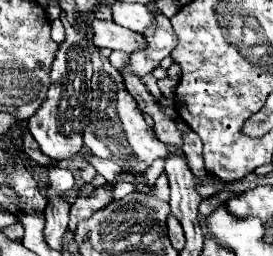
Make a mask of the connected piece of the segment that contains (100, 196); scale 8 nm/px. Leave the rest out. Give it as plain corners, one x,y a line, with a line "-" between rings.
106,187
106,189
96,189
96,193
92,191
90,195
82,195
74,201
72,209
70,209
70,225
68,231
74,231
74,225
86,217
90,217
94,211
98,211
102,205
108,205
114,197
114,189

